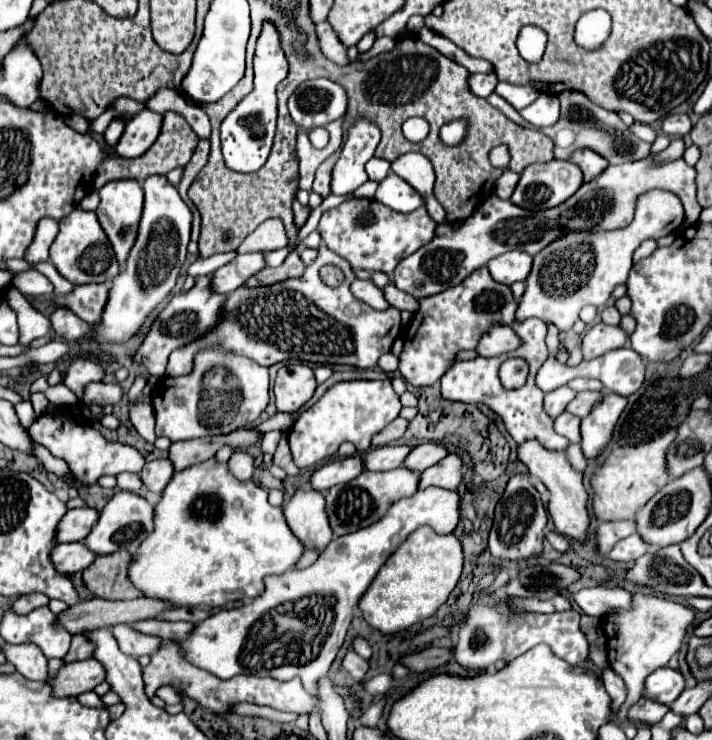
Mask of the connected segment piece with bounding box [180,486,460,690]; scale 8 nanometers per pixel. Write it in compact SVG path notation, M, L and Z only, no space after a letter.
M424 488L418 490L414 496L398 500L390 510L384 520L378 520L372 524L372 528L362 528L352 534L344 534L334 538L320 558L308 566L308 568L294 568L282 574L272 574L264 578L266 590L262 596L254 598L250 604L234 610L220 610L214 616L206 618L202 624L196 624L192 636L188 640L180 642L186 658L220 676L220 678L232 678L236 674L254 674L254 676L272 676L276 680L288 680L288 678L302 678L304 688L314 690L316 680L320 676L328 674L330 664L334 662L340 646L346 640L346 634L350 630L354 610L376 578L378 570L384 566L384 562L400 548L402 542L408 540L408 536L420 528L420 526L430 526L440 534L452 534L460 522L460 494L454 490L444 490L444 488Z

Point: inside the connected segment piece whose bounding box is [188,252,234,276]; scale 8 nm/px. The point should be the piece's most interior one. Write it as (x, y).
(201, 266)

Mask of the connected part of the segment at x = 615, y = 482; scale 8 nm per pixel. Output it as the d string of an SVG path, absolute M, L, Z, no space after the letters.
M670 430L662 434L660 438L640 444L640 446L624 446L612 450L612 454L606 458L602 468L592 478L594 488L594 514L598 520L632 520L636 512L670 482L668 462L666 454L676 440L678 430Z

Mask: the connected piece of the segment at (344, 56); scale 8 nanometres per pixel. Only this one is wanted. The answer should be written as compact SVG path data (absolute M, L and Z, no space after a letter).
M328 20L316 24L316 34L320 40L320 48L328 58L332 58L336 64L348 64L348 48L340 42Z

